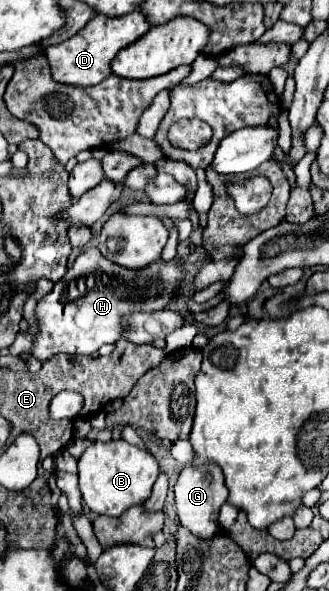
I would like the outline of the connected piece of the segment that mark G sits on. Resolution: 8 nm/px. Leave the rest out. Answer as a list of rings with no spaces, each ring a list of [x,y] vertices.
[[[202,463],[202,465],[186,465],[178,481],[174,485],[176,495],[176,509],[178,517],[184,527],[188,527],[194,535],[202,539],[210,539],[218,529],[218,511],[228,499],[228,489],[224,485],[224,475],[216,463]]]

